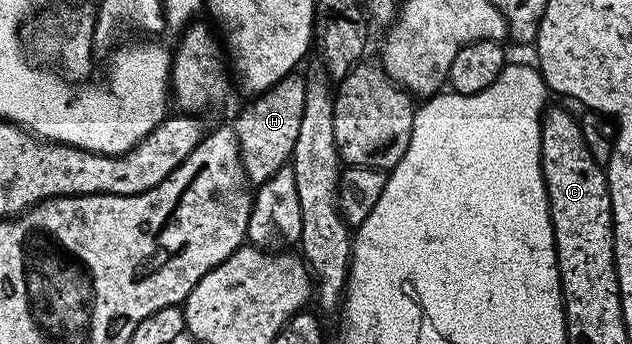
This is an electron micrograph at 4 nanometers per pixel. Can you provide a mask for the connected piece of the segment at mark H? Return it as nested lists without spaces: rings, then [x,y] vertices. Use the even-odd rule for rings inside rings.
[[[290,74],[275,82],[275,86],[266,92],[254,95],[250,99],[253,101],[238,114],[237,121],[232,121],[231,127],[241,142],[241,165],[245,168],[250,185],[262,184],[271,178],[271,174],[292,161],[295,138],[299,138],[299,122],[303,122],[303,101],[306,98],[304,75]]]

